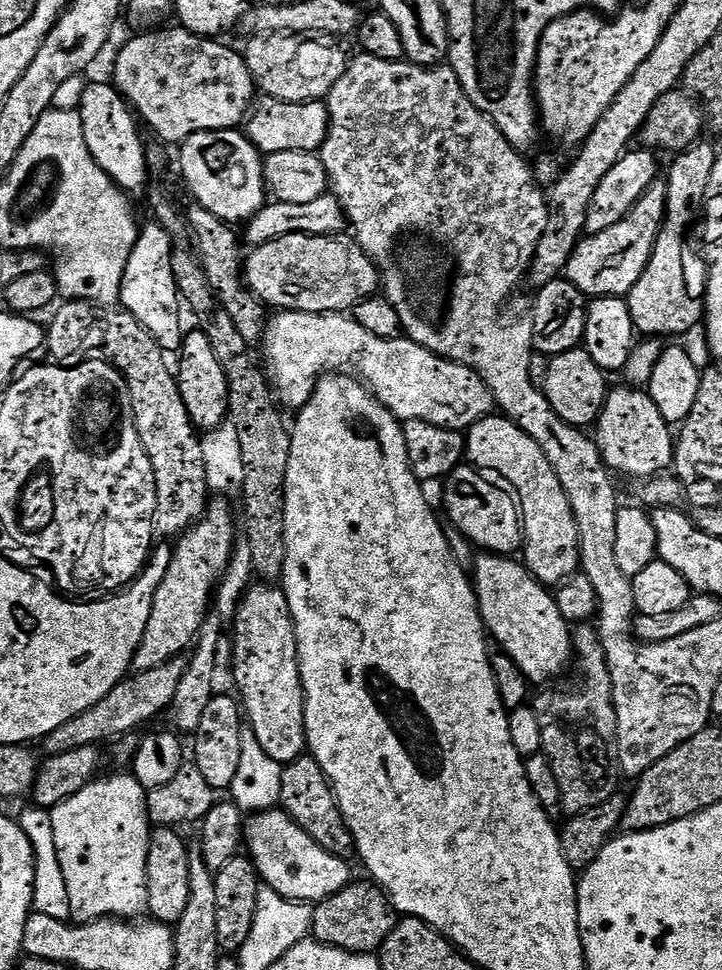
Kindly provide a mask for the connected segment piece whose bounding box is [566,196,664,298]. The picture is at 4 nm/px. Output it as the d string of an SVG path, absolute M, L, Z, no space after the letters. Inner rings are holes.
M644 196L632 207L626 218L610 230L602 230L593 236L585 235L581 244L573 247L566 261L566 278L585 297L623 296L642 278L652 251L656 246L656 236L664 221L664 214L656 214L652 203Z

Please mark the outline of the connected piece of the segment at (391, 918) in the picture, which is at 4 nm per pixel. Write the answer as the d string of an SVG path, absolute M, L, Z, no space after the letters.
M367 879L359 880L315 905L314 916L310 920L311 935L324 944L347 952L372 954L384 947L388 935L396 929L398 913L392 899L379 884Z

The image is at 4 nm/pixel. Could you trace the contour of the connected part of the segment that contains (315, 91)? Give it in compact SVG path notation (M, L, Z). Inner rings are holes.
M265 32L253 35L251 39L248 49L243 49L242 55L248 61L252 83L259 91L260 88L264 91L265 97L282 102L305 104L311 100L324 100L350 63L350 52L340 45L343 43L335 36L310 36L303 32Z

